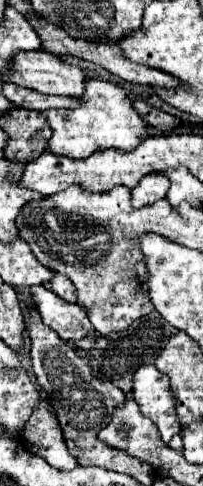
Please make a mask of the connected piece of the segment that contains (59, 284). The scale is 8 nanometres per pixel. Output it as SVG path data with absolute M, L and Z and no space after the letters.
M55 272L53 280L47 282L45 288L51 290L51 292L55 292L59 298L63 298L63 300L67 300L67 302L77 302L75 286L71 284L71 280L67 280L67 276L63 276L63 274L59 274L59 272Z

